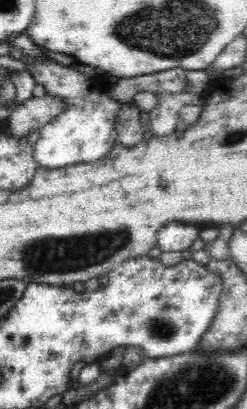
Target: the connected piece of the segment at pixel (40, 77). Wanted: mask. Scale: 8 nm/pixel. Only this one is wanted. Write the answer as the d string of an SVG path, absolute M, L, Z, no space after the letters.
M51 59L40 60L39 62L29 61L27 63L27 72L36 85L44 87L46 97L59 99L63 103L62 111L58 112L58 115L55 115L39 129L40 137L33 145L34 159L39 166L52 169L76 165L77 163L92 163L108 155L114 149L114 145L119 143L116 119L118 119L118 113L120 113L123 103L110 96L111 83L104 79L103 76L86 76L86 74L80 72L78 68L74 68L72 65L63 65Z

